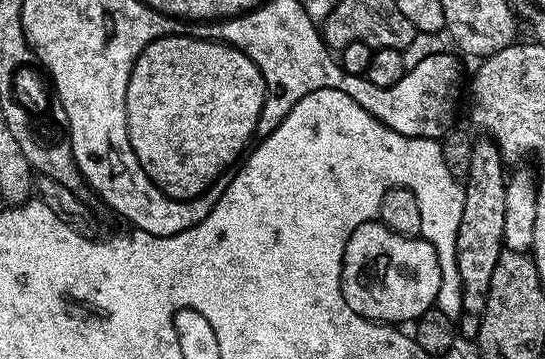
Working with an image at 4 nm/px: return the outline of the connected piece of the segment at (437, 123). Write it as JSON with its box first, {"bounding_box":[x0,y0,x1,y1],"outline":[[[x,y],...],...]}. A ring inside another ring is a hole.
{"bounding_box":[340,51,464,140],"outline":[[[438,51],[435,55],[426,55],[418,64],[411,66],[404,77],[400,77],[400,81],[396,81],[396,85],[391,87],[381,87],[380,85],[372,85],[372,81],[368,81],[365,74],[353,75],[351,71],[343,70],[342,81],[340,84],[340,90],[346,95],[350,95],[356,101],[356,105],[360,105],[368,113],[372,113],[372,117],[376,117],[382,124],[388,129],[392,129],[396,133],[400,133],[404,137],[416,137],[417,139],[437,139],[441,140],[442,136],[447,131],[451,130],[452,124],[450,123],[454,119],[454,110],[458,107],[458,90],[464,87],[464,79],[462,83],[462,63],[454,55],[449,55],[446,51]]]}

